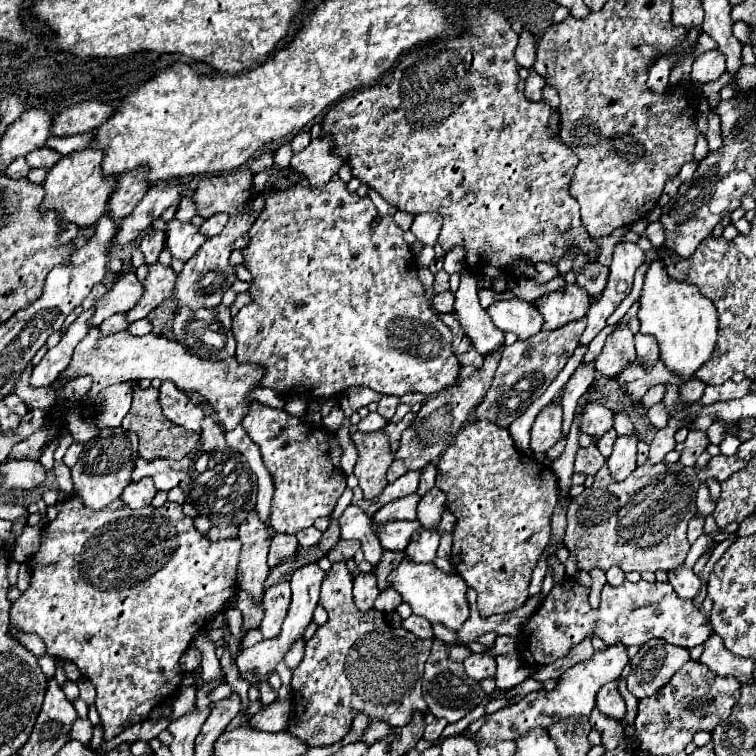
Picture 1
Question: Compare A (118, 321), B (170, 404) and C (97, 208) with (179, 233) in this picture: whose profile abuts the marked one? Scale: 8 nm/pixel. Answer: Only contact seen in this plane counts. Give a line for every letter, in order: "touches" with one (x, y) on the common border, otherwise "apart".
A: apart
B: apart
C: apart

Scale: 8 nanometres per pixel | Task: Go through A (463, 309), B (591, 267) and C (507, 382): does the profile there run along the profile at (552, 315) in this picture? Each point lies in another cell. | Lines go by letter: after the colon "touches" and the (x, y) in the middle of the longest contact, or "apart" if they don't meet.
A: apart
B: touches (583, 288)
C: touches (564, 324)

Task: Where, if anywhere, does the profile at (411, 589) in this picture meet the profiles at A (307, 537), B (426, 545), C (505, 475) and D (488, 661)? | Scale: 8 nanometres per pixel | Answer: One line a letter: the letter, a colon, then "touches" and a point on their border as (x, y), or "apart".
A: apart
B: touches (417, 561)
C: touches (462, 577)
D: apart

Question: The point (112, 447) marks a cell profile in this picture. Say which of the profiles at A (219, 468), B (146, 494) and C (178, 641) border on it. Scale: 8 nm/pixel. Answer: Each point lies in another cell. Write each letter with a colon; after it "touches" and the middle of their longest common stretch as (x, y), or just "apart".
A: touches (132, 468)
B: touches (123, 489)
C: touches (91, 507)

